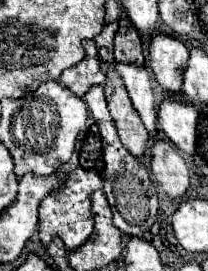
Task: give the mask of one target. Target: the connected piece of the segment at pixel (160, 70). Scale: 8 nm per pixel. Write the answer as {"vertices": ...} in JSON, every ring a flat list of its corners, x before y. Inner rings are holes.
{"vertices":[[153,35,149,61,157,83,171,93,181,93,183,69,189,61,189,49,175,37]]}

